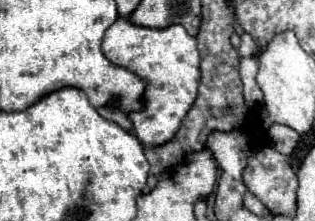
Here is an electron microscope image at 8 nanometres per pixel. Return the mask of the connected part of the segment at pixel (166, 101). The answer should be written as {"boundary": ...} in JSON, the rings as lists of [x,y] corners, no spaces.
{"boundary":[[[118,18],[104,34],[102,54],[114,66],[122,66],[146,82],[142,110],[128,114],[132,122],[130,134],[134,134],[142,146],[162,146],[162,142],[170,142],[198,94],[200,54],[196,48],[196,38],[190,36],[180,24],[154,30]]]}

